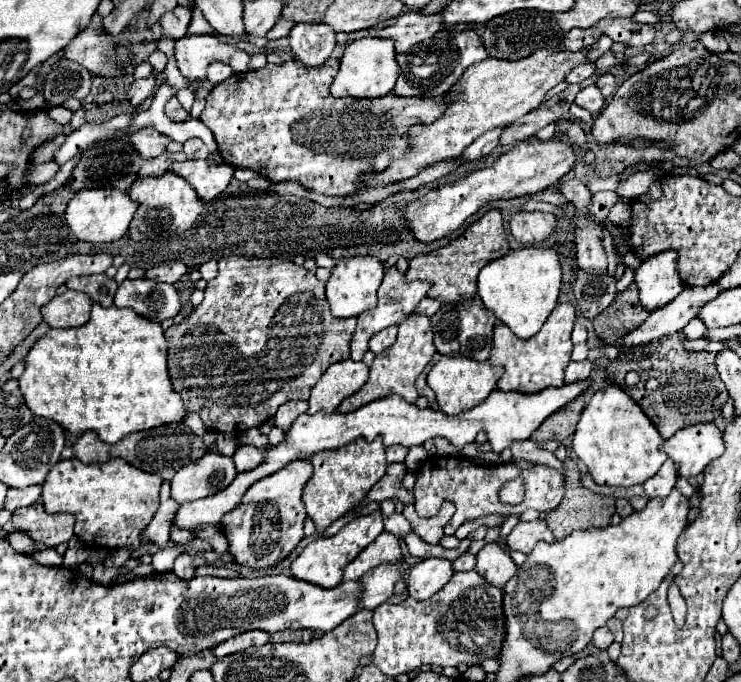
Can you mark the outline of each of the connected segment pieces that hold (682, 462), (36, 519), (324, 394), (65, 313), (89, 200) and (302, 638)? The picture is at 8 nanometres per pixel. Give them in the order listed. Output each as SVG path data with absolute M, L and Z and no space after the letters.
M695 424L675 432L661 450L675 462L679 476L693 478L723 454L721 432L715 424Z
M31 504L25 508L17 508L11 518L13 530L27 534L35 542L45 546L57 546L61 542L69 542L73 538L73 514L47 514L43 504Z
M341 360L331 364L309 396L309 412L333 412L343 398L357 392L369 378L369 368L363 362Z
M67 290L61 296L55 296L41 308L43 322L49 324L49 328L71 328L81 326L89 320L91 310L91 298L83 292Z
M91 188L91 190L79 190L69 200L65 220L67 226L73 230L73 234L77 236L77 240L81 242L91 242L91 244L113 242L127 232L135 210L137 210L137 202L133 202L127 194L117 192L115 188L101 188L101 190Z
M285 630L271 634L271 642L309 642L311 638L313 638L311 630Z

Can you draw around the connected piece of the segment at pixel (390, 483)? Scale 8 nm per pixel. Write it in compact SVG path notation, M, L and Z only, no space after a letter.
M403 462L401 464L389 464L385 476L369 490L369 496L365 496L365 500L357 508L367 506L369 502L383 502L383 500L389 500L389 498L399 498L403 504L413 502L413 494L401 488L403 476L405 476Z

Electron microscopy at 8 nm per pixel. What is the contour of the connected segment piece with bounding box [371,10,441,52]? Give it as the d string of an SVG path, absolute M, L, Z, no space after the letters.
M409 10L391 20L389 24L373 28L371 36L393 38L397 52L407 52L413 44L431 38L441 30L441 10L433 14L423 14L419 10Z

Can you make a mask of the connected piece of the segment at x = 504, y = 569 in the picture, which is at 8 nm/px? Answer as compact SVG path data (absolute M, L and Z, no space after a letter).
M485 544L477 554L475 570L493 586L505 588L505 584L515 576L515 562L507 552L503 552L497 544Z

